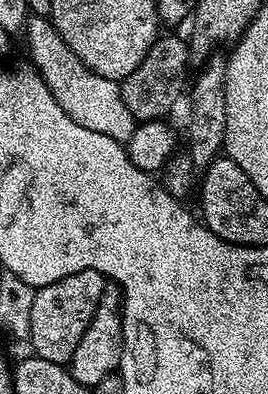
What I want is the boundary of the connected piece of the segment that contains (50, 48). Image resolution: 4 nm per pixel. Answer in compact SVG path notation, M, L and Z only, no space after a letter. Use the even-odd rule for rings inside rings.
M30 16L23 28L24 35L29 44L28 60L33 62L43 83L47 83L51 95L55 95L59 107L63 107L63 111L67 111L67 115L71 115L79 127L99 131L99 135L107 135L122 143L128 142L135 128L135 120L123 101L120 84L111 79L103 79L103 75L95 75L95 71L85 66L79 55L67 47L50 18Z

